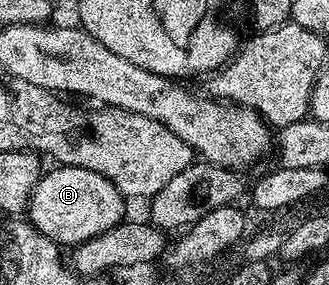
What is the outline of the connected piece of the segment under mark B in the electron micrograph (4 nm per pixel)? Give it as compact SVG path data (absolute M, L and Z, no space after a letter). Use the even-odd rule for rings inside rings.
M58 165L51 173L43 172L39 176L38 182L35 183L34 189L30 193L28 220L38 232L55 241L58 246L73 247L96 235L104 235L104 231L121 225L124 220L122 204L124 204L122 192L111 181L104 179L102 175L96 175L94 171L88 171L84 167Z

